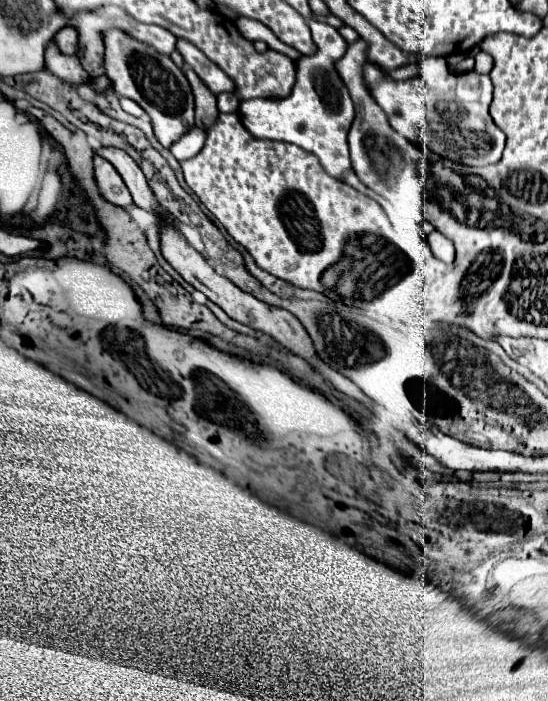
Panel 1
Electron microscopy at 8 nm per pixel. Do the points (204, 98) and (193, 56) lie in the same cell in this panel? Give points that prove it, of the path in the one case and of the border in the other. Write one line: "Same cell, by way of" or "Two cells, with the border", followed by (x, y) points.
Two cells, with the border (185, 64), (188, 64), (200, 76), (200, 79), (204, 81), (205, 86), (208, 86), (209, 90), (212, 91), (213, 94), (216, 94), (217, 96)

